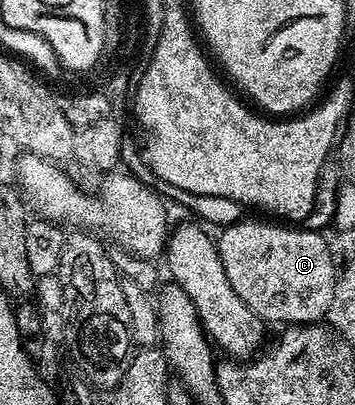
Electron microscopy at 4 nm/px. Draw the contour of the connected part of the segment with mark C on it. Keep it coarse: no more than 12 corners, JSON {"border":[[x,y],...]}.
{"border":[[243,218],[216,243],[263,322],[317,324],[336,304],[326,240]]}

